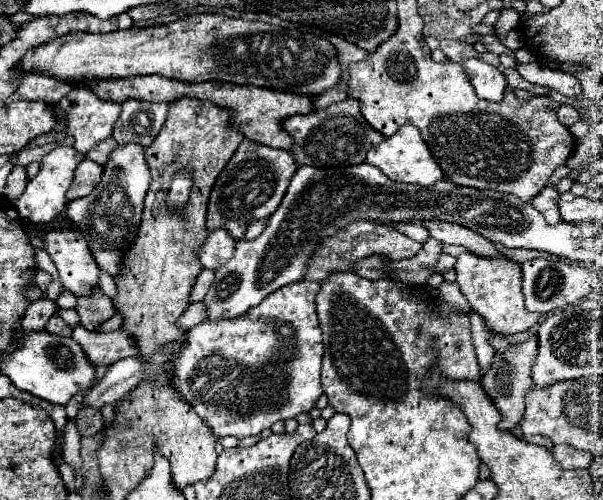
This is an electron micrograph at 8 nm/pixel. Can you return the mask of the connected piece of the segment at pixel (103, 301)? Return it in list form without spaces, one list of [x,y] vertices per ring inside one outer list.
[[[95,286],[87,298],[77,298],[75,310],[81,318],[81,326],[87,330],[95,330],[101,322],[109,320],[115,314],[111,300],[99,290],[99,286]]]

